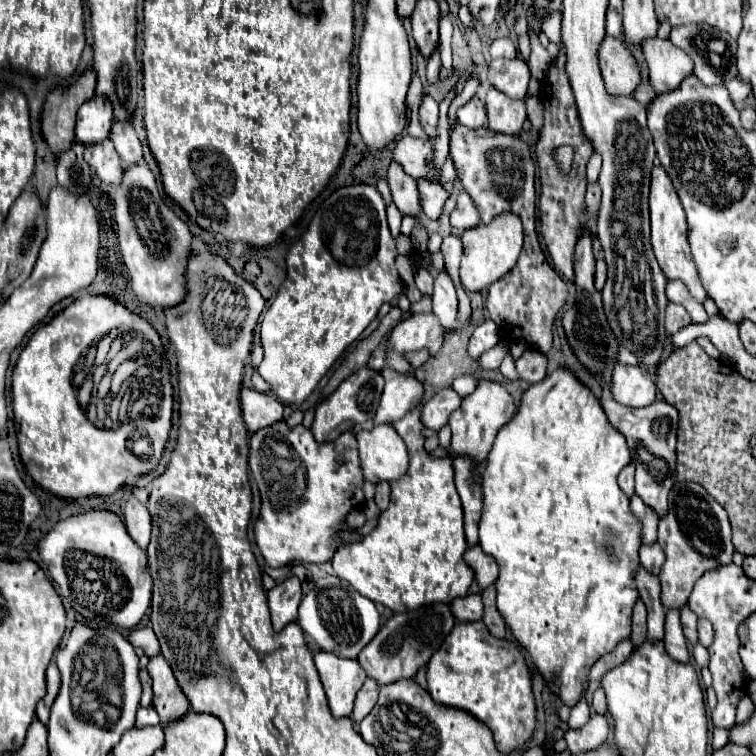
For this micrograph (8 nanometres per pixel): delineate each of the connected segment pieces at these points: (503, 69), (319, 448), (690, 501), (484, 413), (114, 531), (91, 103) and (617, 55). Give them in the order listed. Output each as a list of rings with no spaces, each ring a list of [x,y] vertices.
[[[520,56],[512,60],[492,60],[490,62],[488,82],[510,98],[516,98],[516,100],[526,98],[528,80],[530,80],[530,70]]]
[[[274,422],[250,436],[250,470],[262,494],[262,510],[254,524],[254,532],[256,544],[266,558],[266,564],[270,568],[280,568],[294,560],[316,564],[330,560],[338,542],[342,540],[340,534],[334,534],[334,528],[342,524],[352,508],[358,508],[364,502],[362,472],[360,462],[356,460],[354,432],[344,432],[334,442],[318,444],[308,428],[288,428],[284,422]]]
[[[676,482],[668,494],[668,514],[660,518],[658,544],[666,554],[660,570],[664,608],[682,608],[696,580],[722,564],[732,562],[732,530],[726,510],[696,482]]]
[[[480,380],[476,384],[476,390],[462,398],[462,406],[456,412],[452,412],[452,416],[448,420],[448,424],[452,428],[452,452],[460,454],[460,456],[470,456],[476,462],[484,462],[498,430],[504,424],[508,424],[508,420],[514,416],[514,412],[516,412],[516,406],[504,386],[500,386],[498,382]]]
[[[92,510],[60,520],[40,540],[38,548],[62,596],[86,620],[104,620],[120,628],[132,628],[146,614],[152,598],[146,550],[128,536],[118,514]]]
[[[96,96],[80,106],[76,122],[76,140],[82,144],[96,144],[108,138],[114,122],[112,104],[106,98]]]
[[[606,36],[598,48],[598,60],[608,94],[630,96],[636,90],[640,74],[636,70],[632,54],[620,40]]]

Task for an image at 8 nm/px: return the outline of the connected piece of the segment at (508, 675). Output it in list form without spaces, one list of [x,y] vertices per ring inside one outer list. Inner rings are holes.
[[[458,622],[448,640],[428,662],[428,692],[434,702],[456,706],[482,720],[494,734],[496,748],[510,754],[524,746],[536,728],[536,700],[532,676],[516,642],[496,638],[484,622]]]

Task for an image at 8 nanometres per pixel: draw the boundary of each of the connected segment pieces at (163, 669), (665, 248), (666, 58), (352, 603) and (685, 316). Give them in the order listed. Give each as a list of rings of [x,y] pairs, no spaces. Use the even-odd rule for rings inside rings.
[[[162,654],[150,658],[148,672],[152,676],[152,688],[154,688],[152,704],[162,720],[162,724],[172,722],[172,720],[180,718],[182,714],[186,714],[190,708],[190,702],[184,696],[182,688],[178,686],[174,672]]]
[[[654,166],[652,170],[652,186],[650,186],[650,222],[652,222],[652,248],[656,254],[656,260],[666,274],[666,278],[682,280],[688,288],[688,292],[698,300],[706,299],[706,291],[700,284],[698,272],[694,268],[694,260],[688,248],[686,238],[686,216],[684,208],[676,196],[676,190],[672,188],[672,180],[668,180],[668,174],[664,172],[664,166]]]
[[[658,36],[648,38],[644,40],[642,50],[650,68],[650,82],[658,96],[676,90],[682,80],[692,74],[692,58],[670,40]]]
[[[326,576],[316,580],[316,588],[304,596],[298,610],[298,624],[322,650],[340,658],[358,658],[364,646],[368,646],[368,642],[378,634],[380,614],[374,602],[356,592],[352,584],[344,584],[338,576]]]
[[[668,302],[668,308],[666,308],[666,332],[668,334],[674,334],[678,332],[682,326],[690,324],[690,314],[686,312],[684,306],[680,304],[674,304],[674,302]]]

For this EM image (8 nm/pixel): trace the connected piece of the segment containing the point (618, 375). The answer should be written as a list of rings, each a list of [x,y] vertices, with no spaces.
[[[616,364],[612,370],[612,394],[624,406],[642,408],[656,400],[656,384],[644,366]]]

